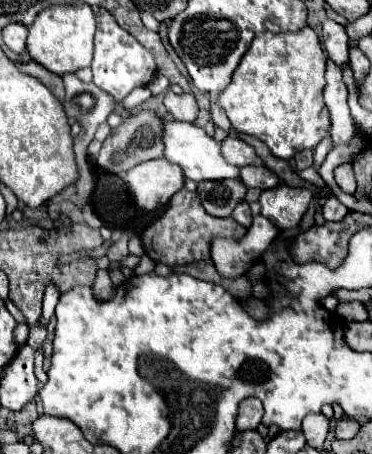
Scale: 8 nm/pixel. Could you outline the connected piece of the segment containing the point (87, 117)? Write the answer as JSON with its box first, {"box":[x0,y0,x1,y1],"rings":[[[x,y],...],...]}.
{"box":[64,74,114,208],"rings":[[[66,74],[64,76],[64,88],[66,88],[66,98],[64,98],[64,110],[70,118],[74,118],[76,122],[80,122],[82,126],[82,132],[74,138],[74,152],[76,152],[76,164],[78,164],[78,170],[80,170],[80,178],[76,182],[76,198],[74,198],[74,204],[78,208],[84,208],[90,200],[90,194],[94,192],[94,178],[92,178],[92,172],[90,172],[90,164],[88,164],[88,144],[90,140],[94,138],[94,132],[96,128],[106,122],[108,114],[112,114],[112,108],[114,108],[114,100],[112,96],[108,96],[106,92],[102,92],[94,82],[92,84],[86,84],[82,80],[78,80],[74,74]]]}

